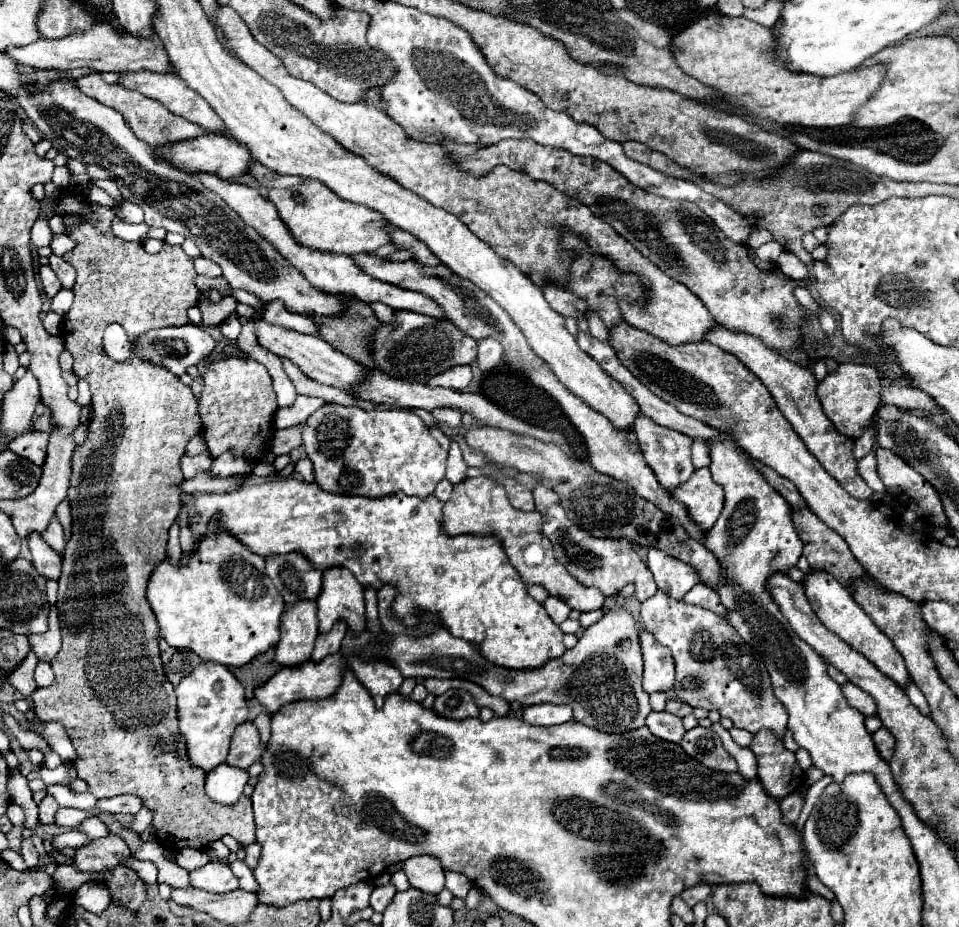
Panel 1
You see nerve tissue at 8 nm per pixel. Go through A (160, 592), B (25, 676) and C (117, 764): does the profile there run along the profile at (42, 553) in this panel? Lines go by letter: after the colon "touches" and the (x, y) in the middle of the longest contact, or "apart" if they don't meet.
A: apart
B: apart
C: touches (61, 567)

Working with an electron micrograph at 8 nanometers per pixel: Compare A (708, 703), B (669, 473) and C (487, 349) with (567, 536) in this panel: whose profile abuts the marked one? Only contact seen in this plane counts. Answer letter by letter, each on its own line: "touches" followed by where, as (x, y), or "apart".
A: touches (650, 597)
B: apart
C: apart

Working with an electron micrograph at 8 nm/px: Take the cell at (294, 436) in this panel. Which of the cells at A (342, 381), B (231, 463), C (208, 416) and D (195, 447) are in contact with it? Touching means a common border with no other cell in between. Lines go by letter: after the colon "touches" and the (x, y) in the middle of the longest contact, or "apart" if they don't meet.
A: apart
B: apart
C: touches (271, 439)
D: apart

